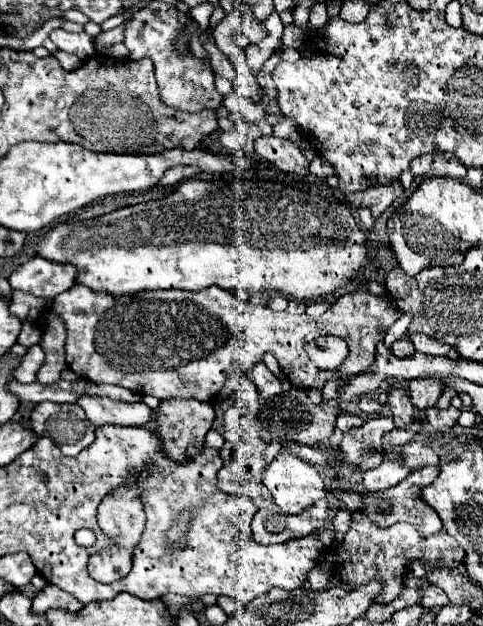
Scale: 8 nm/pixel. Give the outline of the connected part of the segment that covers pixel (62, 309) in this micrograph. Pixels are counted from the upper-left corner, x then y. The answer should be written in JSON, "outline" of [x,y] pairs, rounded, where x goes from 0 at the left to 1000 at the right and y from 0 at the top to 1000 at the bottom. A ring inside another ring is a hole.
{"outline":[[[153,455],[149,462],[124,468],[120,474],[112,474],[112,484],[108,484],[108,497],[116,503],[124,503],[124,510],[133,513],[137,519],[137,529],[141,529],[141,542],[137,542],[137,580],[141,586],[170,605],[182,605],[182,609],[195,609],[195,612],[232,612],[232,615],[253,615],[261,621],[273,621],[277,628],[294,628],[294,631],[319,631],[327,637],[422,637],[422,641],[435,641],[439,634],[447,634],[455,628],[455,621],[464,618],[472,599],[497,599],[497,596],[513,596],[534,577],[542,577],[547,564],[563,564],[571,573],[576,573],[576,583],[580,589],[588,593],[588,599],[596,602],[596,609],[617,618],[617,621],[667,621],[667,602],[663,602],[663,589],[654,586],[654,580],[646,580],[629,561],[629,551],[667,538],[667,535],[696,535],[696,538],[708,538],[720,554],[725,554],[725,567],[716,570],[716,577],[692,593],[700,596],[704,602],[729,602],[729,599],[741,599],[741,596],[754,596],[762,589],[762,583],[770,583],[774,577],[774,558],[778,558],[778,548],[795,542],[803,522],[828,506],[828,494],[816,494],[820,484],[812,484],[807,474],[774,474],[770,468],[725,468],[725,471],[712,471],[704,474],[692,487],[683,487],[683,494],[658,506],[658,510],[646,510],[638,503],[600,503],[596,497],[563,497],[559,490],[526,490],[518,484],[501,484],[489,478],[489,471],[480,465],[468,465],[460,458],[427,458],[418,465],[377,465],[377,462],[323,462],[323,465],[286,465],[277,468],[277,474],[269,471],[232,471],[232,468],[219,468],[219,465],[190,465],[186,458],[178,455]]]}

